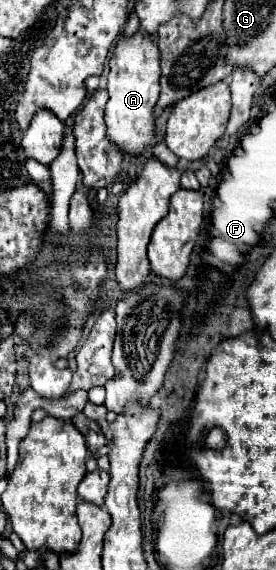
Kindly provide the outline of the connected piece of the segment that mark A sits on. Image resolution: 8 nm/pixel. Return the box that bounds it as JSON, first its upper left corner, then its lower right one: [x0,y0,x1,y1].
[104,30,160,156]

